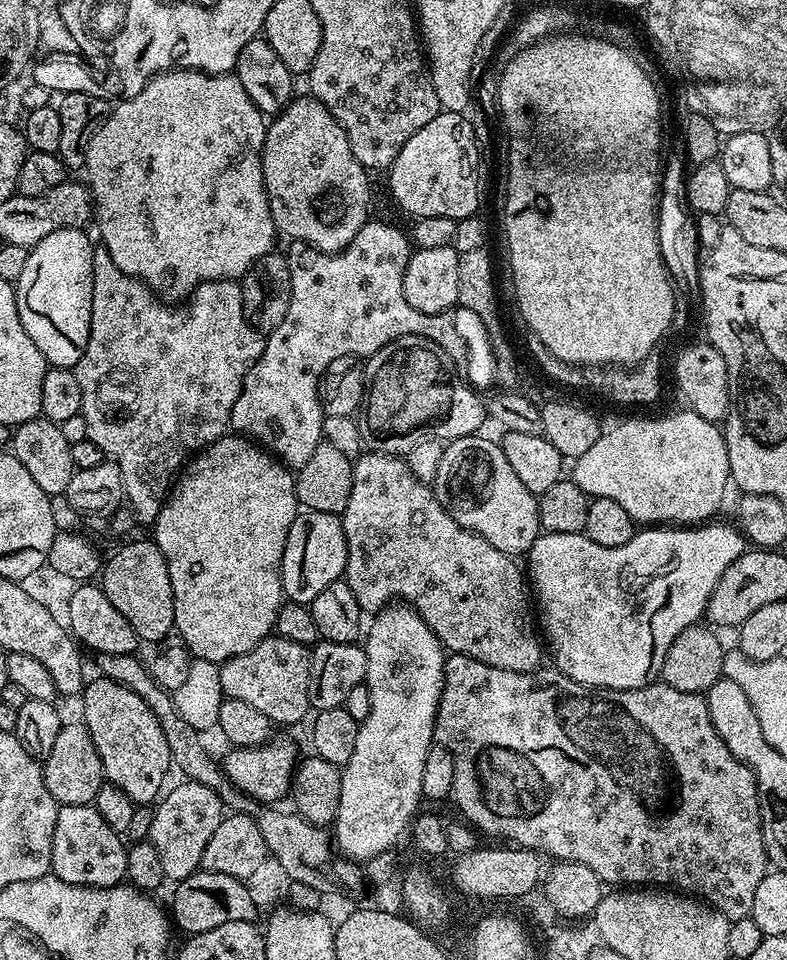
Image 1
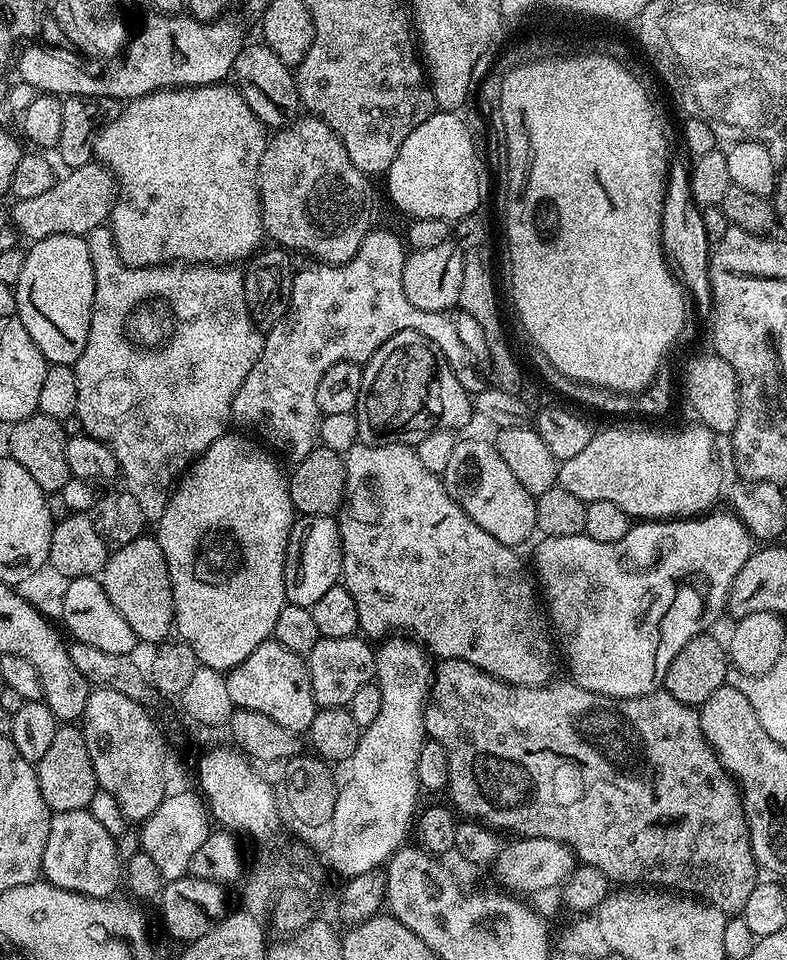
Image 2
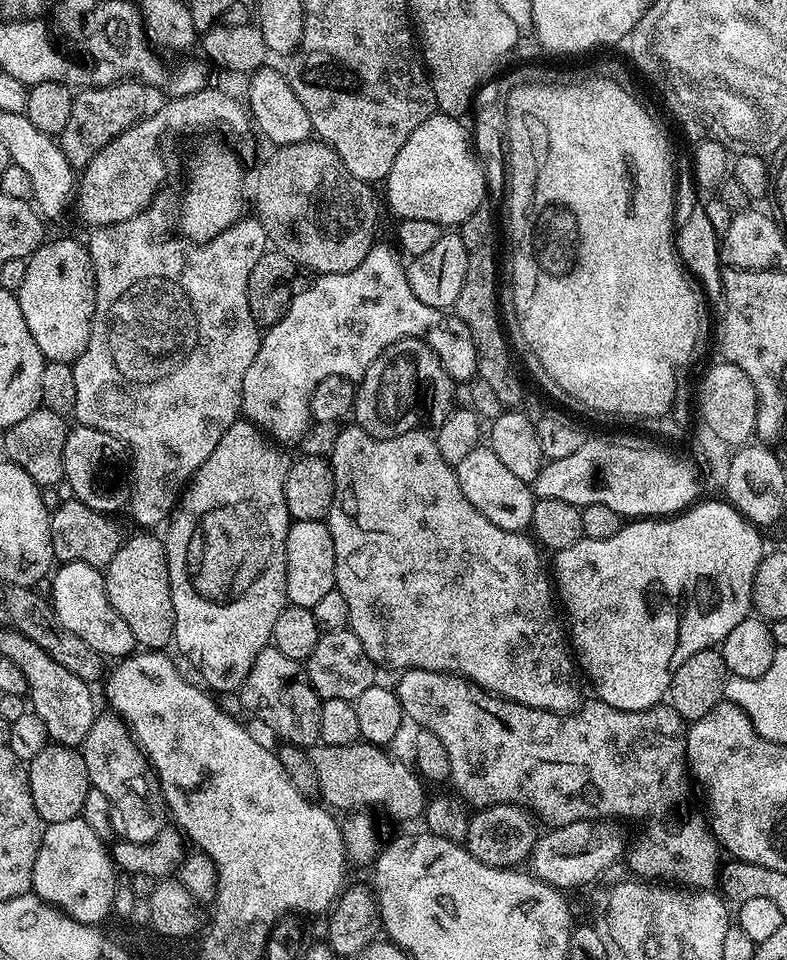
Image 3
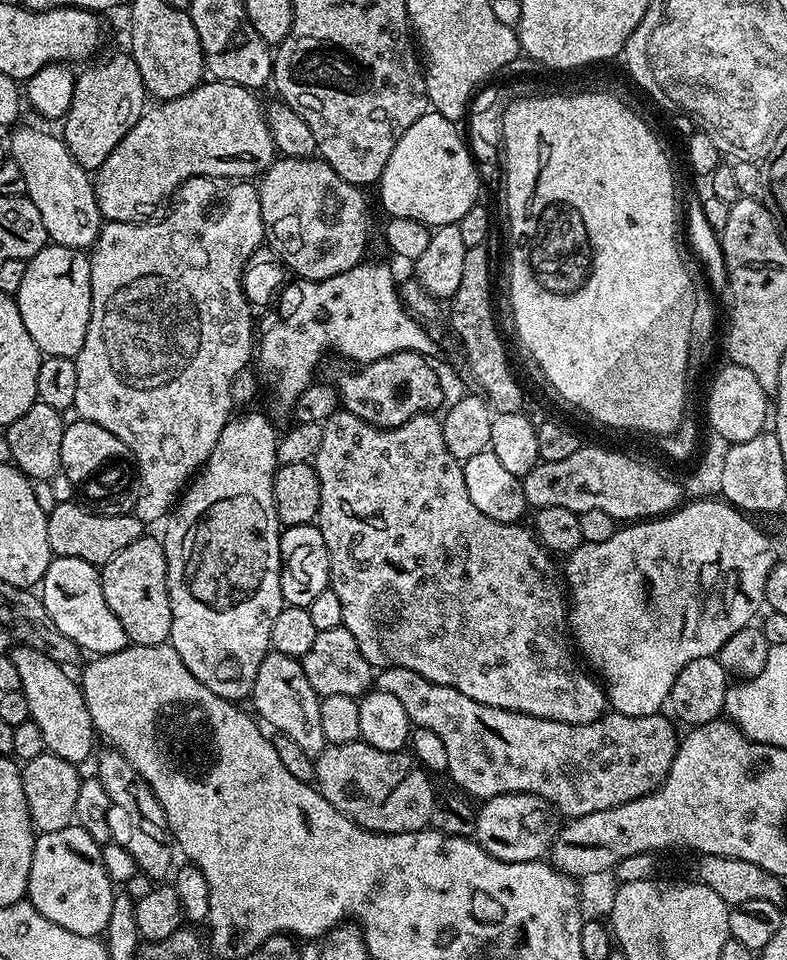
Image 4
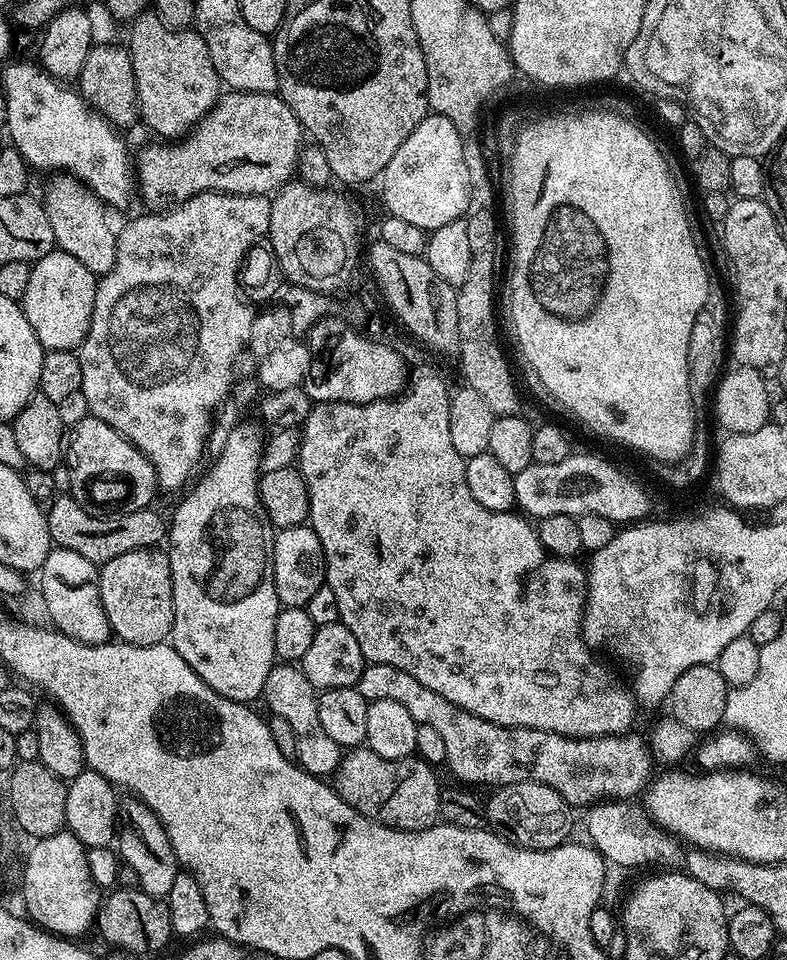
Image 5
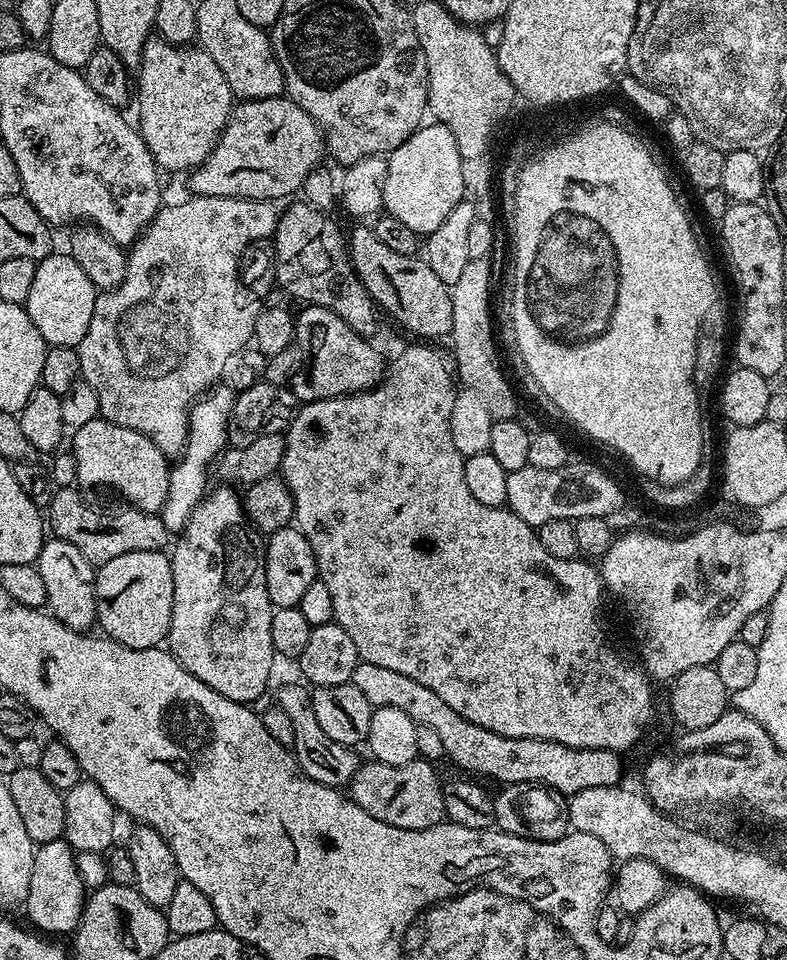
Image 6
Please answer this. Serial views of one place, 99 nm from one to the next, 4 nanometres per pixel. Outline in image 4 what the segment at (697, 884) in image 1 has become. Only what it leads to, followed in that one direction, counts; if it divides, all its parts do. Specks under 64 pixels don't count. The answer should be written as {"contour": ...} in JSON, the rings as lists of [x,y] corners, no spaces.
{"contour":[[[405,668],[379,669],[374,684],[379,691],[394,694],[394,698],[402,702],[415,727],[434,730],[434,734],[442,738],[446,746],[447,775],[452,776],[461,793],[480,802],[511,792],[529,792],[551,804],[561,817],[594,814],[598,810],[617,808],[655,792],[668,776],[676,757],[677,725],[660,712],[649,716],[627,716],[609,711],[594,722],[567,724],[474,702],[474,698],[466,698],[462,690],[435,684],[422,678],[422,674],[414,674],[414,670]]]}

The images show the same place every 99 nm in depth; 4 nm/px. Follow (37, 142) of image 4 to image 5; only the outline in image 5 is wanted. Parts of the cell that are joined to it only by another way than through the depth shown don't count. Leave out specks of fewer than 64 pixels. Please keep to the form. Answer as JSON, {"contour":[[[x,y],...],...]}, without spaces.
{"contour":[[[56,174],[42,195],[46,218],[50,218],[50,230],[54,230],[56,248],[66,254],[74,254],[86,270],[99,278],[110,271],[116,257],[117,229],[108,221],[106,205],[92,193],[87,184],[80,183],[71,174]]]}

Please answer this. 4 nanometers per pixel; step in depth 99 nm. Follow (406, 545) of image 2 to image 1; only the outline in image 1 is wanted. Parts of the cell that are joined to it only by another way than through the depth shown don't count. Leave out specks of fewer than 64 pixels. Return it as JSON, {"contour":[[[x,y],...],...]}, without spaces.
{"contour":[[[365,451],[353,463],[352,489],[350,490],[350,498],[344,507],[342,519],[344,521],[344,533],[346,534],[346,550],[348,551],[343,579],[350,586],[350,590],[354,590],[354,598],[358,598],[361,613],[376,614],[393,602],[403,602],[416,610],[418,615],[424,619],[426,626],[440,639],[449,653],[457,656],[469,656],[478,662],[486,662],[490,666],[498,666],[502,670],[514,670],[515,672],[535,672],[541,667],[540,644],[542,648],[542,636],[538,631],[537,621],[536,624],[532,621],[534,608],[530,603],[530,592],[526,587],[526,576],[521,565],[519,568],[516,565],[519,563],[513,557],[507,556],[502,550],[494,550],[494,546],[490,546],[490,542],[486,542],[486,538],[458,526],[458,522],[454,522],[451,514],[445,512],[444,507],[438,502],[433,489],[412,475],[407,459],[396,454]]]}

